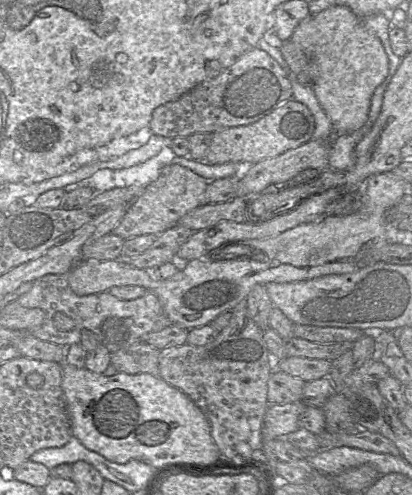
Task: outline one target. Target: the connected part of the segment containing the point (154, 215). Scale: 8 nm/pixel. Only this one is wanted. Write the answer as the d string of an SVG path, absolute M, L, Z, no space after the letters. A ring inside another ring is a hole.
M178 164L165 166L159 177L147 185L141 195L129 204L124 217L112 233L124 240L146 234L161 234L175 226L189 211L204 204L207 185L207 180L188 168Z

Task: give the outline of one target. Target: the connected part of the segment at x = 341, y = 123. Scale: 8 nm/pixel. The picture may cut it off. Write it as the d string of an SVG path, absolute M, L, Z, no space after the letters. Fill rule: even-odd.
M337 5L309 15L289 40L304 51L312 64L311 87L334 133L349 134L362 128L372 95L389 72L389 59L379 38L348 7Z

